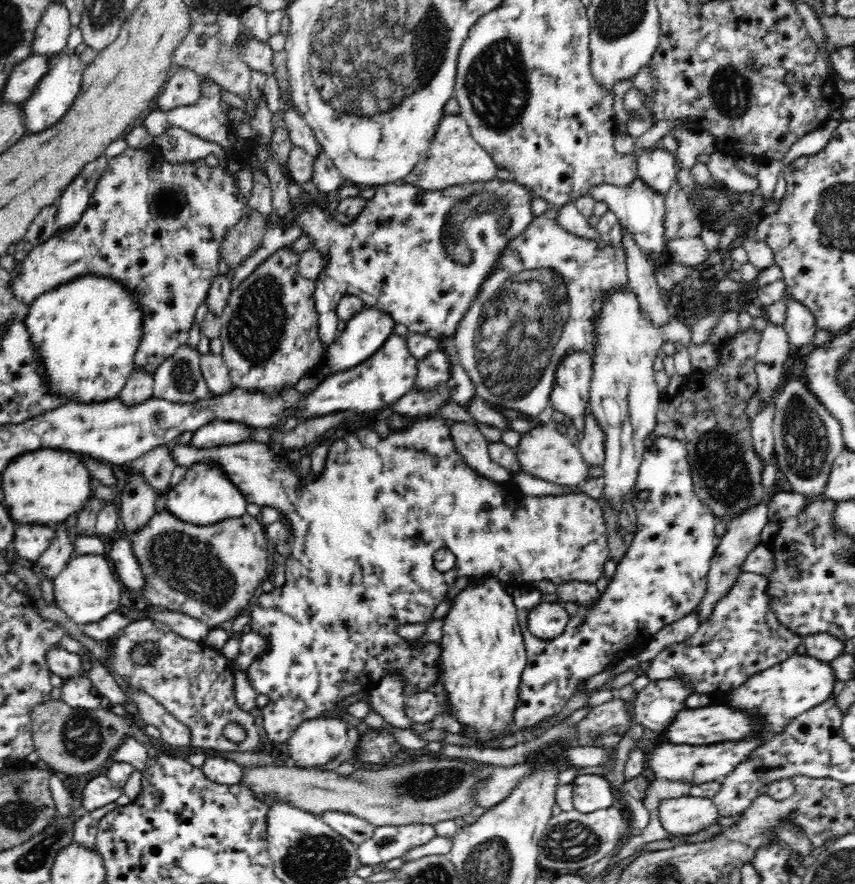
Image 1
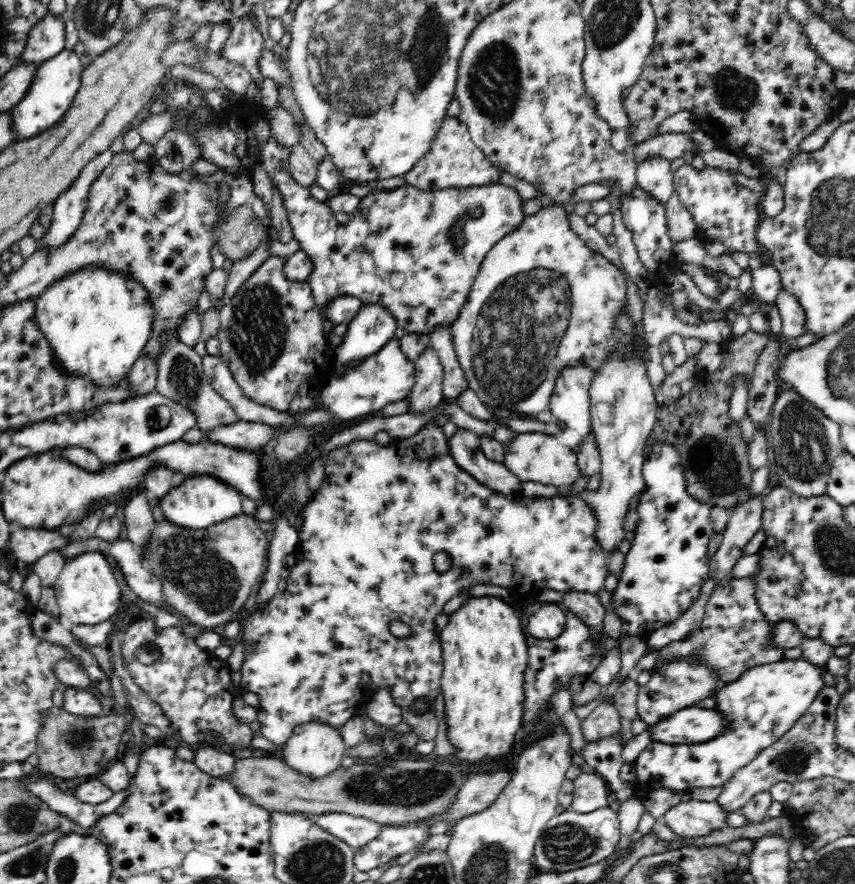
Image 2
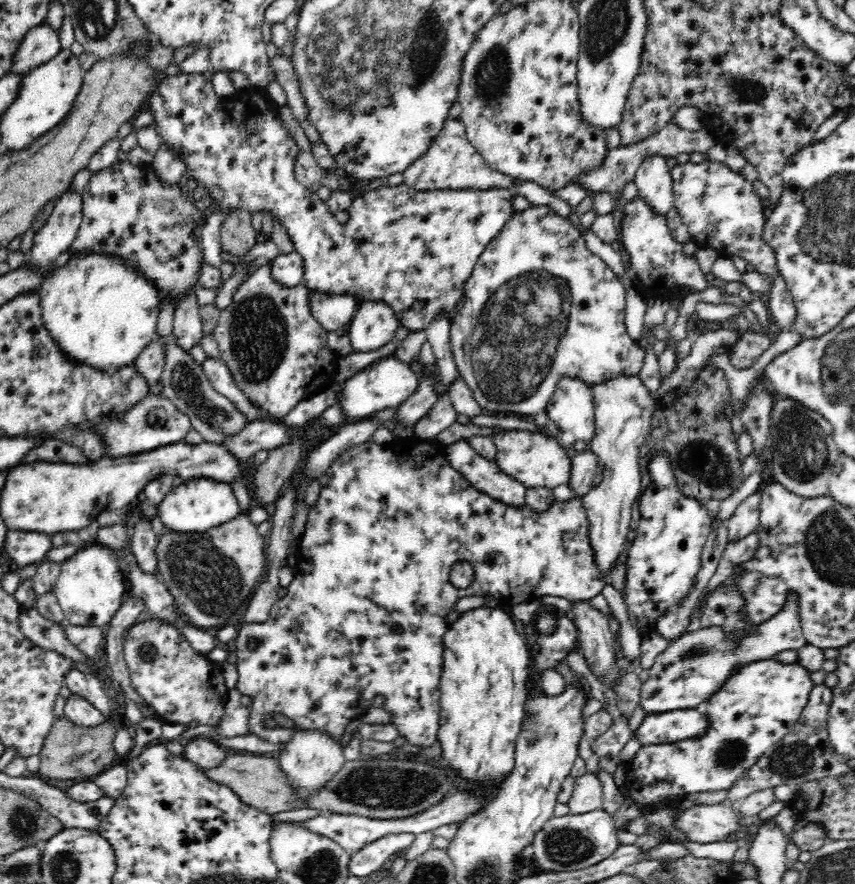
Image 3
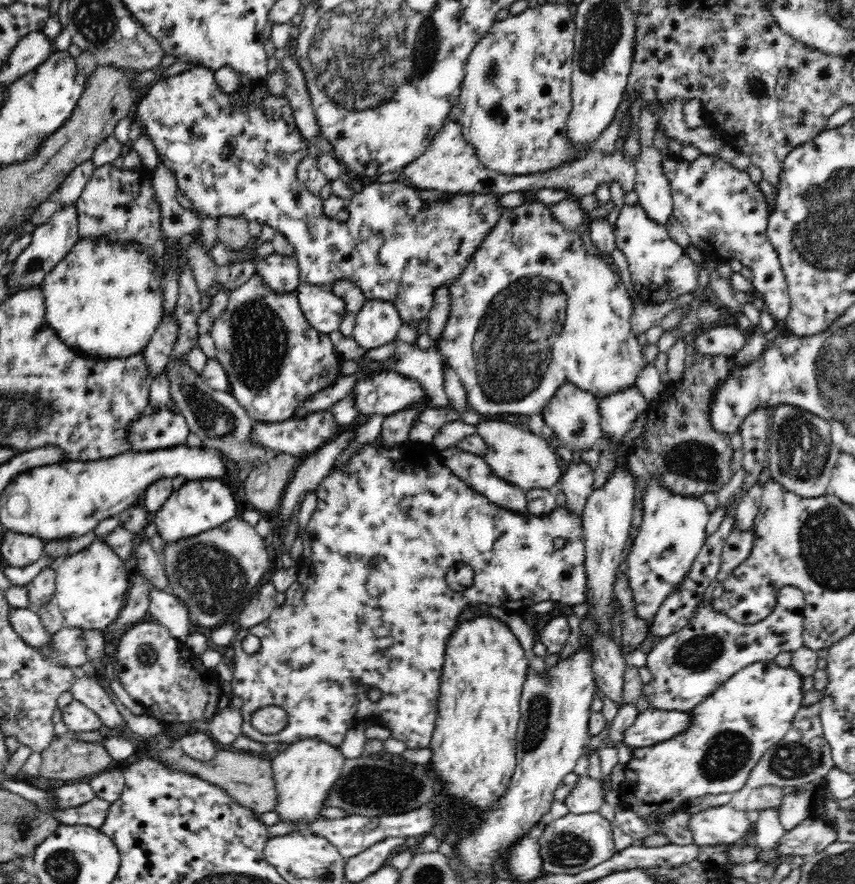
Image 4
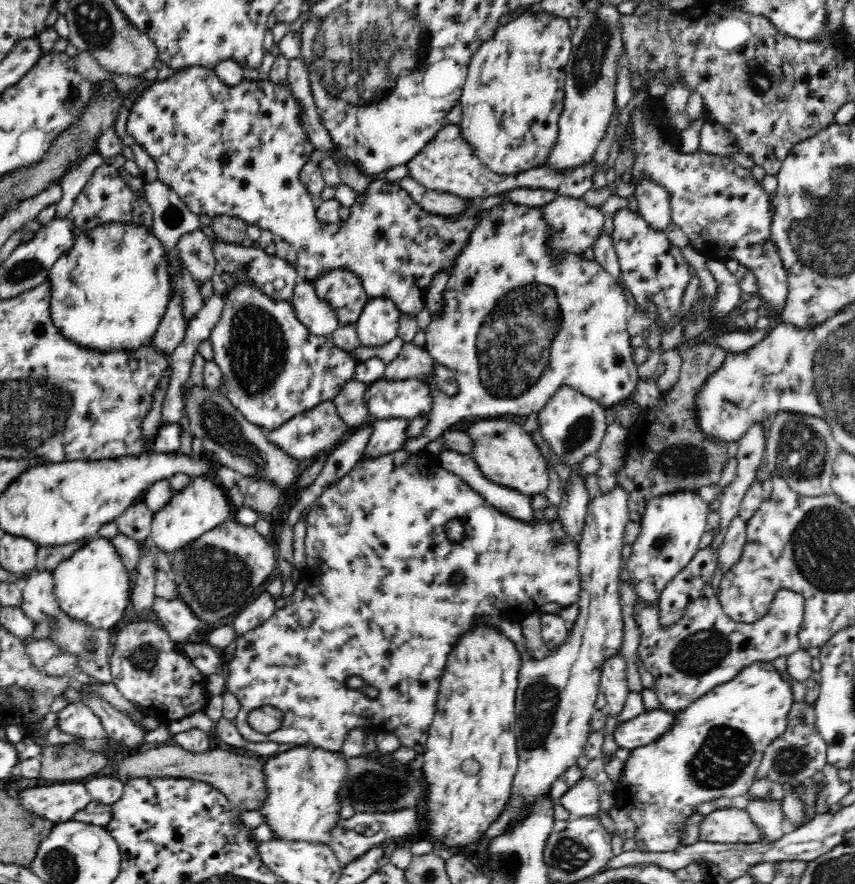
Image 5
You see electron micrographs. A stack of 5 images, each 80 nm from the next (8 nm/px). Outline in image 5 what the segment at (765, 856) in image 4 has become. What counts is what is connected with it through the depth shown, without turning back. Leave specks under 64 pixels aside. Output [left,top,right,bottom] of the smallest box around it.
[746,798,785,843]

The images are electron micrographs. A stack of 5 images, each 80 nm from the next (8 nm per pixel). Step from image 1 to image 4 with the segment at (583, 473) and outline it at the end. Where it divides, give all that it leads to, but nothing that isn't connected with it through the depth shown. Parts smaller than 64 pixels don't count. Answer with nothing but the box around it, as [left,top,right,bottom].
[474,420,563,492]

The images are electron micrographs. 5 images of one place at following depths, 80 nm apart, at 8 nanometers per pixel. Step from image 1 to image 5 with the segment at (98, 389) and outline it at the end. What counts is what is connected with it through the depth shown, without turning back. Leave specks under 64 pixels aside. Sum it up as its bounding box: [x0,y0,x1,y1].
[49,222,173,351]

